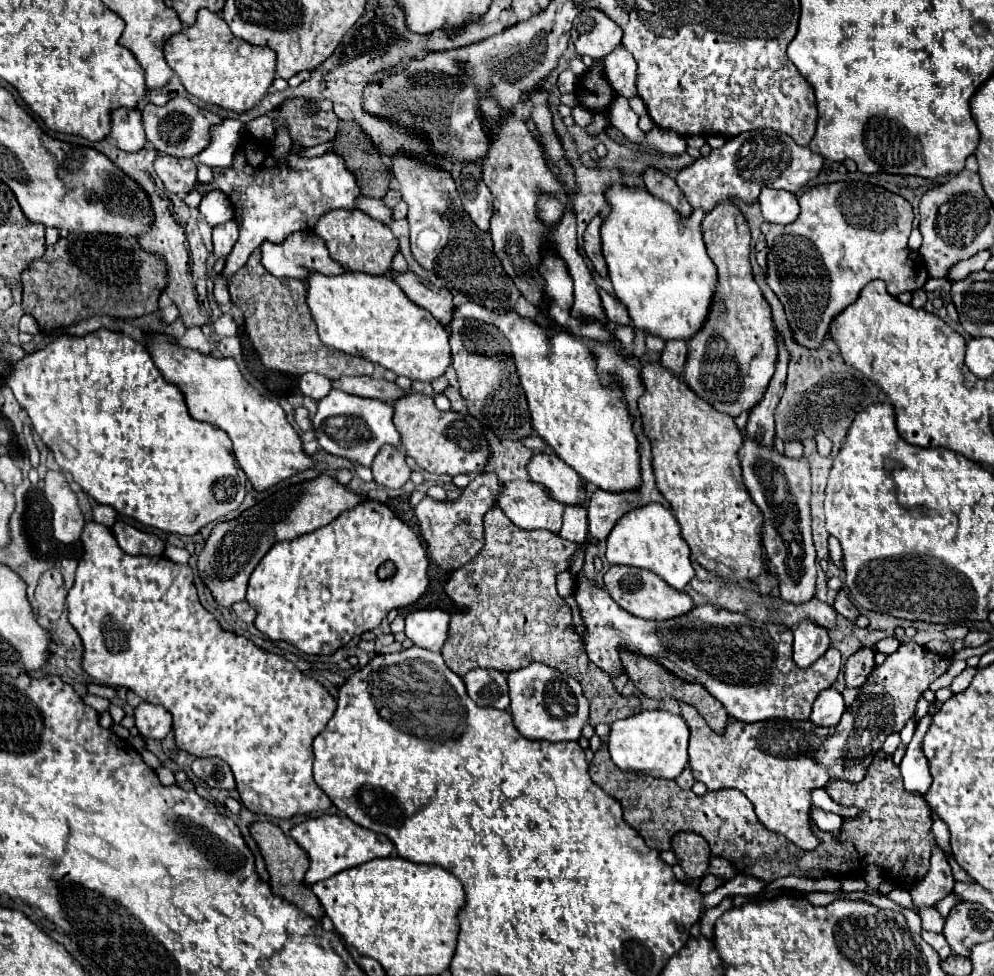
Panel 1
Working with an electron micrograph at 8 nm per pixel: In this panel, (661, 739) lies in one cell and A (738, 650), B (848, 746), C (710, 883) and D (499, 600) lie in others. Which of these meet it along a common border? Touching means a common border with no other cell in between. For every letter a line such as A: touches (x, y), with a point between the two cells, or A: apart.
A: apart
B: touches (688, 737)
C: apart
D: touches (625, 717)

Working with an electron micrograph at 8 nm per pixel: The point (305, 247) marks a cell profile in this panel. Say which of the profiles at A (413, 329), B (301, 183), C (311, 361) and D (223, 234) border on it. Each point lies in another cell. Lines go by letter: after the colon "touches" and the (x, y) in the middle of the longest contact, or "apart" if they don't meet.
A: touches (322, 272)
B: touches (284, 239)
C: touches (272, 273)
D: apart

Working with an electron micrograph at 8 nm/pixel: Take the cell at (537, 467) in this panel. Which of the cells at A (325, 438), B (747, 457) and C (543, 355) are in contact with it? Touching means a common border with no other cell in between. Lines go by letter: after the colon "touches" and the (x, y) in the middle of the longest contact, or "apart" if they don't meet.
A: apart
B: apart
C: touches (568, 465)

